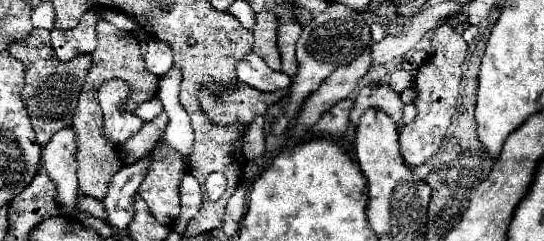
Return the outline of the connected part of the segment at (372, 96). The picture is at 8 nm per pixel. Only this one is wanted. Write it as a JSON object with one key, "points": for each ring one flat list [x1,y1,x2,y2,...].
{"points":[[380,82,370,84,360,90,360,94,356,98,356,106,350,112,350,122,354,126,358,126,364,110,378,108,378,110,384,110,398,128,402,128,402,106,404,104,400,102,400,96,396,92,392,92,388,84,380,84]]}

